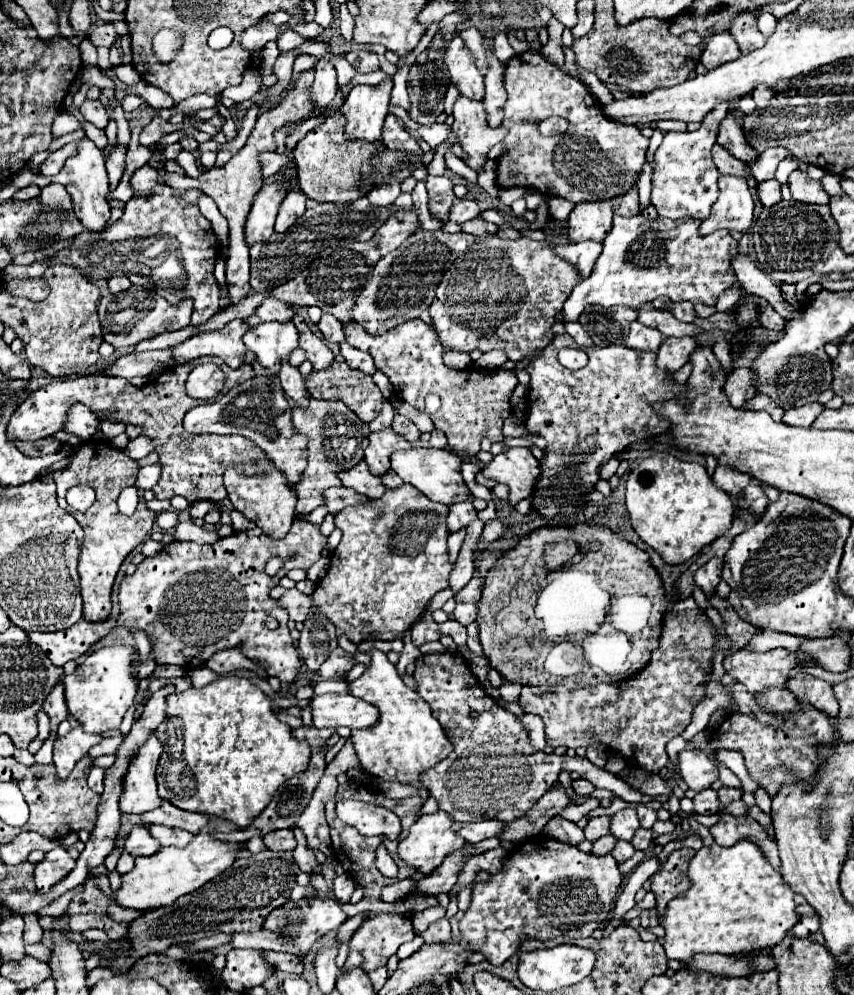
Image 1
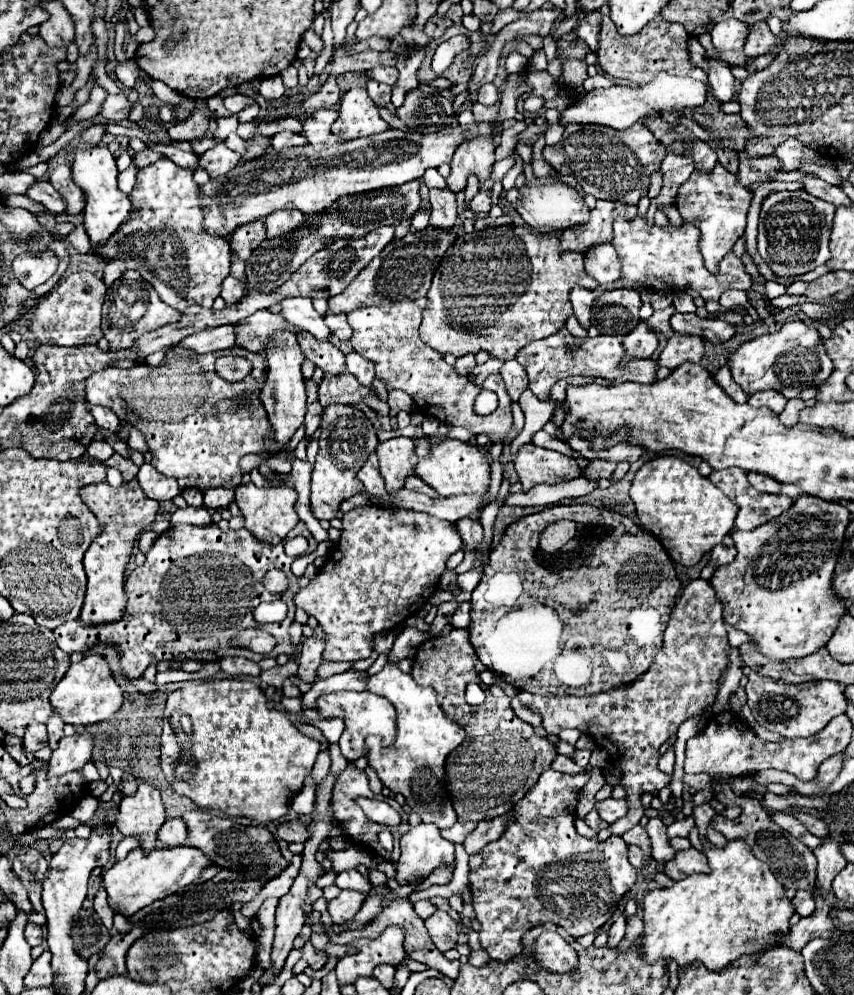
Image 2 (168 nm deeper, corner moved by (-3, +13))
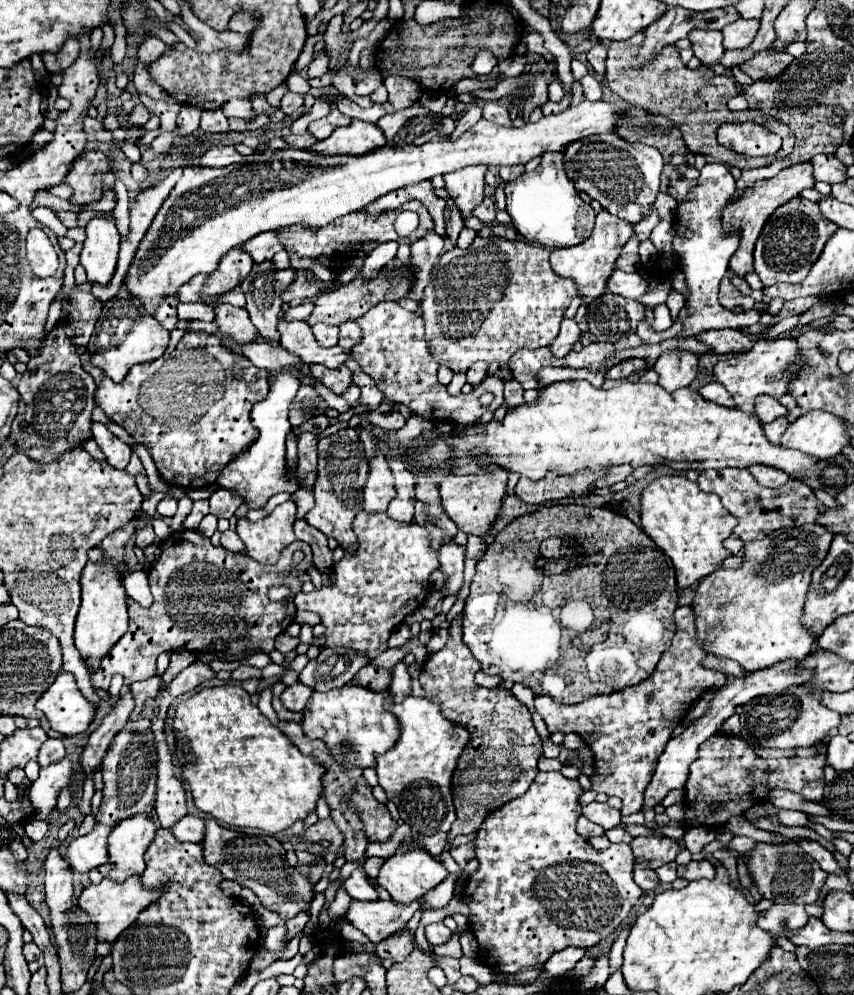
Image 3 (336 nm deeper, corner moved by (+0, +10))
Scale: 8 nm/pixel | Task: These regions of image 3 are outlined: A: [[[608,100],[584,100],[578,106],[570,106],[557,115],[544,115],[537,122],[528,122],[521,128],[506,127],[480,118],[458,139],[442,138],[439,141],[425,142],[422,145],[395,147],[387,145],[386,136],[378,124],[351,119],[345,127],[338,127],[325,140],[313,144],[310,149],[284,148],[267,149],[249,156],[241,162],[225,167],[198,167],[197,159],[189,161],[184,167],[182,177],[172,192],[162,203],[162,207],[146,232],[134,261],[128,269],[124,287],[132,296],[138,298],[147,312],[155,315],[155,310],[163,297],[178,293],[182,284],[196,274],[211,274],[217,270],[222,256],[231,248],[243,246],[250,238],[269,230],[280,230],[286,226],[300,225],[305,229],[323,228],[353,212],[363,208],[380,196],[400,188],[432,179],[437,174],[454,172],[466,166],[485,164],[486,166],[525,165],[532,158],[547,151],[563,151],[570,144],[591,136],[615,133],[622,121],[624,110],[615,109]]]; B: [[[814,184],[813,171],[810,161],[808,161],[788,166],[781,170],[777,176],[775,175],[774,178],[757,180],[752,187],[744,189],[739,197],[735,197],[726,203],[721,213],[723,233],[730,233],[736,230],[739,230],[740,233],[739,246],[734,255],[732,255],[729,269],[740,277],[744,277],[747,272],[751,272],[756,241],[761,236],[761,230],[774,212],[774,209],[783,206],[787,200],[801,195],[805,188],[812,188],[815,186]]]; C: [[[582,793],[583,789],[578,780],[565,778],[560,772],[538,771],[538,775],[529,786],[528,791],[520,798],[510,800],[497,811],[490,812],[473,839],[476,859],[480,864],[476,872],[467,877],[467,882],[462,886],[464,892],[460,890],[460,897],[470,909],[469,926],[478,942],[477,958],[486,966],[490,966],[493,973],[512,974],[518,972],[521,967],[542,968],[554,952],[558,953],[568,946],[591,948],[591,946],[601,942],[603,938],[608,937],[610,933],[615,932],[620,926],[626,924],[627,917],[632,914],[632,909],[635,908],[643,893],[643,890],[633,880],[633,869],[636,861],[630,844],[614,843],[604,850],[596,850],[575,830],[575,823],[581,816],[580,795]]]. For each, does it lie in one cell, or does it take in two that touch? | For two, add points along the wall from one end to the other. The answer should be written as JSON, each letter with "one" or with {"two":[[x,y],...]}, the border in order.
{"A":{"two":[[386,145],[384,144],[360,154],[323,154],[320,151],[309,149]]},"B":"one","C":"one"}

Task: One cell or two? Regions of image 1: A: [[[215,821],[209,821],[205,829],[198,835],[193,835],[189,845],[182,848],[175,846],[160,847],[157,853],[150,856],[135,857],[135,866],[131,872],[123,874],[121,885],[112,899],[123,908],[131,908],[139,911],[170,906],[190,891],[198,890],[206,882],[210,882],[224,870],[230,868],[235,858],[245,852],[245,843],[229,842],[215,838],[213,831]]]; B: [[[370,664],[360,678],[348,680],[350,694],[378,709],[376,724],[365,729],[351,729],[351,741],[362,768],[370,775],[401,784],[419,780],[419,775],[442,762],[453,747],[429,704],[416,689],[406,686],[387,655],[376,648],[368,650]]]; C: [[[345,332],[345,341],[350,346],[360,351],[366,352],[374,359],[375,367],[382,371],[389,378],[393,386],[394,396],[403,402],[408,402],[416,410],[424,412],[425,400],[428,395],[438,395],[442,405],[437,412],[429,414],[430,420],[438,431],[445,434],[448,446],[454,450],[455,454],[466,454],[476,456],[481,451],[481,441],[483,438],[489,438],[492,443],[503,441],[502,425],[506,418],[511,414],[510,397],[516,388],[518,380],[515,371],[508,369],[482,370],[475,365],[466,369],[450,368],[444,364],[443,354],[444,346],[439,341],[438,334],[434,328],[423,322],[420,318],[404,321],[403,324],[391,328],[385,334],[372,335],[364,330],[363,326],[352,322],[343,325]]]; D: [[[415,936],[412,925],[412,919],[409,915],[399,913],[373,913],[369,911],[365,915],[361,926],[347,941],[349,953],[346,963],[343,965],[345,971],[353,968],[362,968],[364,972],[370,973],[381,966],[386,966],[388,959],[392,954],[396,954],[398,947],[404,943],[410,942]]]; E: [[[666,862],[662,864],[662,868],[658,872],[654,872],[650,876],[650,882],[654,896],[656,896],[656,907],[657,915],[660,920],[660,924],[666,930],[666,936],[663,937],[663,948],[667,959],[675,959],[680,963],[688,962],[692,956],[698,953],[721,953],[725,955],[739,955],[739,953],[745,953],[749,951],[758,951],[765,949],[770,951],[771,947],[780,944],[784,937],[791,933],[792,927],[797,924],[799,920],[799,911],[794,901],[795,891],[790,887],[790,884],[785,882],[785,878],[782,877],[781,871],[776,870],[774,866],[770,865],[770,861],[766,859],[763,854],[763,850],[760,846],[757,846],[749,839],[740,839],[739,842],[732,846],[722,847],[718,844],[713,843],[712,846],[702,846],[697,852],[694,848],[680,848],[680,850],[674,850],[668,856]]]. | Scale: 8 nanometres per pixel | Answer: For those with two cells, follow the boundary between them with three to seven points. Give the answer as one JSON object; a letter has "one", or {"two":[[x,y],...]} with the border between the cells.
{"A":"one","B":"one","C":"one","D":"one","E":{"two":[[696,852],[687,868],[686,874],[690,885],[665,906],[664,917],[660,920]]}}

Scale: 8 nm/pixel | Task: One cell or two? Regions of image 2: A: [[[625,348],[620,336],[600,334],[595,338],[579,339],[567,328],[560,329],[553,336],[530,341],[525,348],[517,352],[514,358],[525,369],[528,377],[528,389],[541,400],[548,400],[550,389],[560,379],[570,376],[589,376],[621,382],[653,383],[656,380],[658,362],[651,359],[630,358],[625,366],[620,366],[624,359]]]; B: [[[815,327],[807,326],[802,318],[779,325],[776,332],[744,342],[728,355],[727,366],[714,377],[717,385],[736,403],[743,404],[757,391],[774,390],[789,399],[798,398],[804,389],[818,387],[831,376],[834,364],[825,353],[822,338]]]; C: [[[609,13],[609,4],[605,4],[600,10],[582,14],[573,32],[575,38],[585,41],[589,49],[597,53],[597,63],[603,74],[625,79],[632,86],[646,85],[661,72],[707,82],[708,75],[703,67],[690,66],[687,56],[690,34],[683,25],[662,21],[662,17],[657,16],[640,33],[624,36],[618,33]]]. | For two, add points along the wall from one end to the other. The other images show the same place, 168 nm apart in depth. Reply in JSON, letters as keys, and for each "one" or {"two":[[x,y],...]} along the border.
{"A":"one","B":{"two":[[728,365],[732,380],[747,396]]},"C":{"two":[[600,10],[601,24],[597,34],[596,52]]}}

